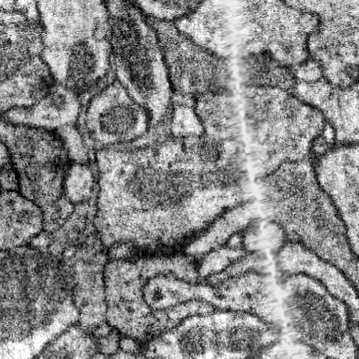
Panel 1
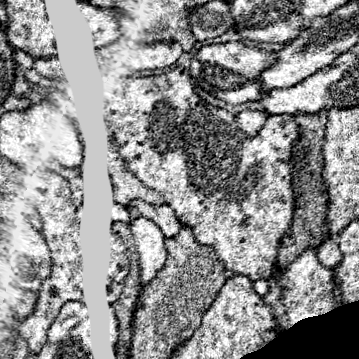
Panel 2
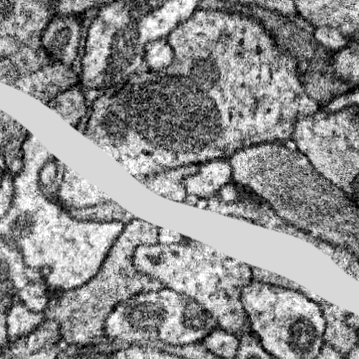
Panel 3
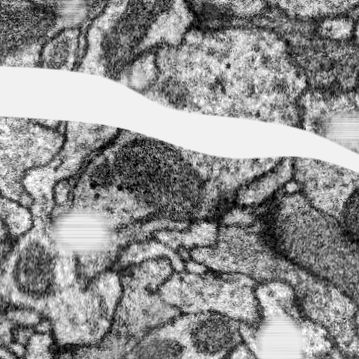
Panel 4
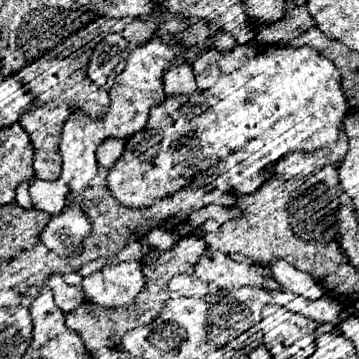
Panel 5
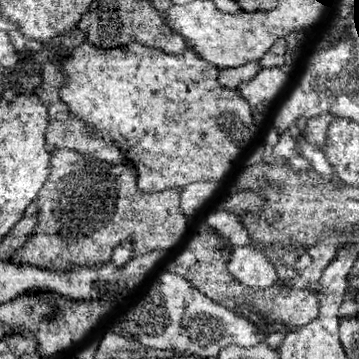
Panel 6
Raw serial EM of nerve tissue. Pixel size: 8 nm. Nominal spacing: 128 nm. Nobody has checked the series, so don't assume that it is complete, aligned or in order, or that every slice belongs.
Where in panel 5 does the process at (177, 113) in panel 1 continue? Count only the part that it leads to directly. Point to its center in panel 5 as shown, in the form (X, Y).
(181, 79)

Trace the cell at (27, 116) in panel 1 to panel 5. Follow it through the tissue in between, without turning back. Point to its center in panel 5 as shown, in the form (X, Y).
(106, 56)

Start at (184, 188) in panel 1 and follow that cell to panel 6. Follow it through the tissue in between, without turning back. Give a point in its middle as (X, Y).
(176, 124)

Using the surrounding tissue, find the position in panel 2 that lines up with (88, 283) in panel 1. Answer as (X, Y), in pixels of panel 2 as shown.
(16, 132)

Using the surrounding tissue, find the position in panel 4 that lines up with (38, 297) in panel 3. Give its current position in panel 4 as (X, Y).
(61, 351)

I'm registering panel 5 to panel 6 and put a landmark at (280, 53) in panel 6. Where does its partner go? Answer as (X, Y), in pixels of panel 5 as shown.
(128, 39)

